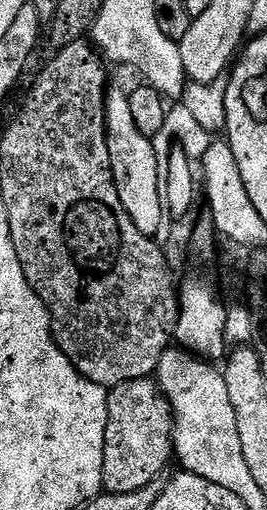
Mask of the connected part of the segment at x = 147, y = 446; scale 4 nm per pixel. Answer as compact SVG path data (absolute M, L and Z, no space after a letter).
M153 379L133 380L109 389L108 426L104 434L104 466L102 487L107 493L128 494L140 491L162 473L167 471L166 463L172 460L172 413L165 396L158 391Z

